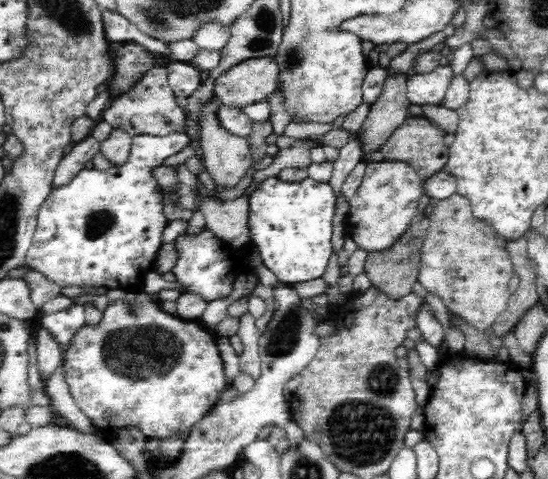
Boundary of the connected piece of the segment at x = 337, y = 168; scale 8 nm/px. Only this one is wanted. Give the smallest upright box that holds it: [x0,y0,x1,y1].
[328,134,362,200]

